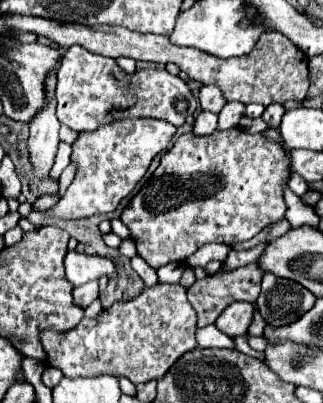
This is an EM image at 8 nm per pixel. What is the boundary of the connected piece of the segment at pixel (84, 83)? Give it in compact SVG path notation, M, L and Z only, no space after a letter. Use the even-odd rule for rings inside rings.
M72 45L70 49L66 49L62 57L56 99L58 121L78 133L94 131L116 119L134 117L162 119L180 127L186 121L186 117L192 115L198 107L198 101L194 99L190 87L180 77L170 75L164 67L126 73L118 67L114 59L90 53L80 45Z

